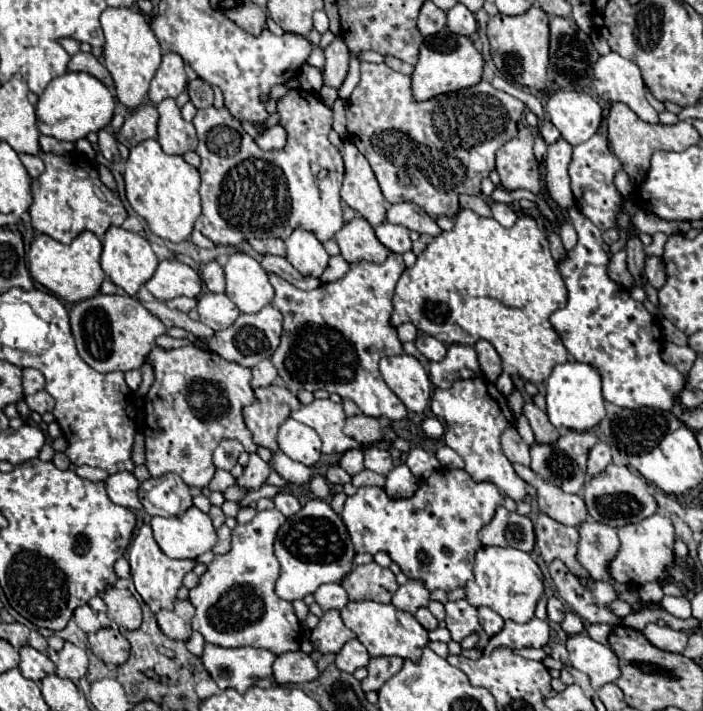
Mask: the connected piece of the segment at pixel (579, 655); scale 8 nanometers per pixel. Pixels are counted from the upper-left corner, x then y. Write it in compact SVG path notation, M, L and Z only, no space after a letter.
M585 632L569 636L567 650L573 668L589 676L593 690L599 690L601 686L615 682L621 676L619 658L615 652L609 646L589 638Z

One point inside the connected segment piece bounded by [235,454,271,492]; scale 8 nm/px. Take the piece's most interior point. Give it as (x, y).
(255, 474)

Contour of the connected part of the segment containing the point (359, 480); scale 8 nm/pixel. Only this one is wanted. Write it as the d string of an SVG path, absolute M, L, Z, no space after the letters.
M361 470L359 474L353 476L353 486L385 486L385 476L371 472L371 470Z

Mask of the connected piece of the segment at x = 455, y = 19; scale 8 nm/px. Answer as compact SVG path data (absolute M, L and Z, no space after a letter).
M457 4L455 8L447 10L447 28L455 34L471 36L477 30L477 20L463 4Z

